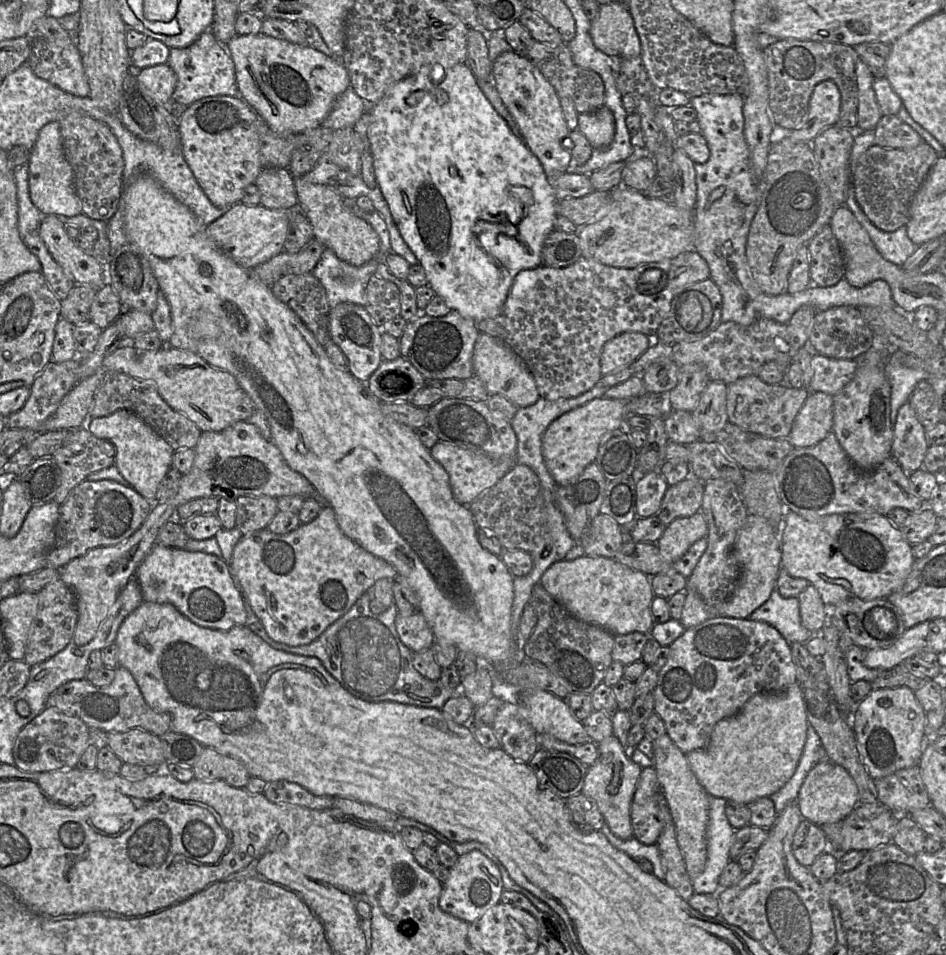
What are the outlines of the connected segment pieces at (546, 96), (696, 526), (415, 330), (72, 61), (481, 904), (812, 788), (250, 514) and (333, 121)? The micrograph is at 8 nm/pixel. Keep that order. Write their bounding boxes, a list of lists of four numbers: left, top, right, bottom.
[[492,50,572,178],[657,512,708,563],[399,310,480,380],[27,35,90,96],[439,850,503,924],[797,759,859,826],[236,496,278,535],[321,87,368,130]]

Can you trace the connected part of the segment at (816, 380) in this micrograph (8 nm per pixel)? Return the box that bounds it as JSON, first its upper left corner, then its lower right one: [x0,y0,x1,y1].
[808,354,857,395]

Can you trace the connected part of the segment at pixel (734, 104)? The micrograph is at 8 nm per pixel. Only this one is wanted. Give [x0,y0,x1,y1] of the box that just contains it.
[689,94,895,326]

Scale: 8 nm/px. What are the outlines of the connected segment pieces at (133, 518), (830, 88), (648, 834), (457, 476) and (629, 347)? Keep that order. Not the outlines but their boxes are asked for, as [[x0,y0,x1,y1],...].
[[46,480,154,569],[788,80,841,143],[631,768,673,845],[430,441,516,505],[600,331,652,375]]

